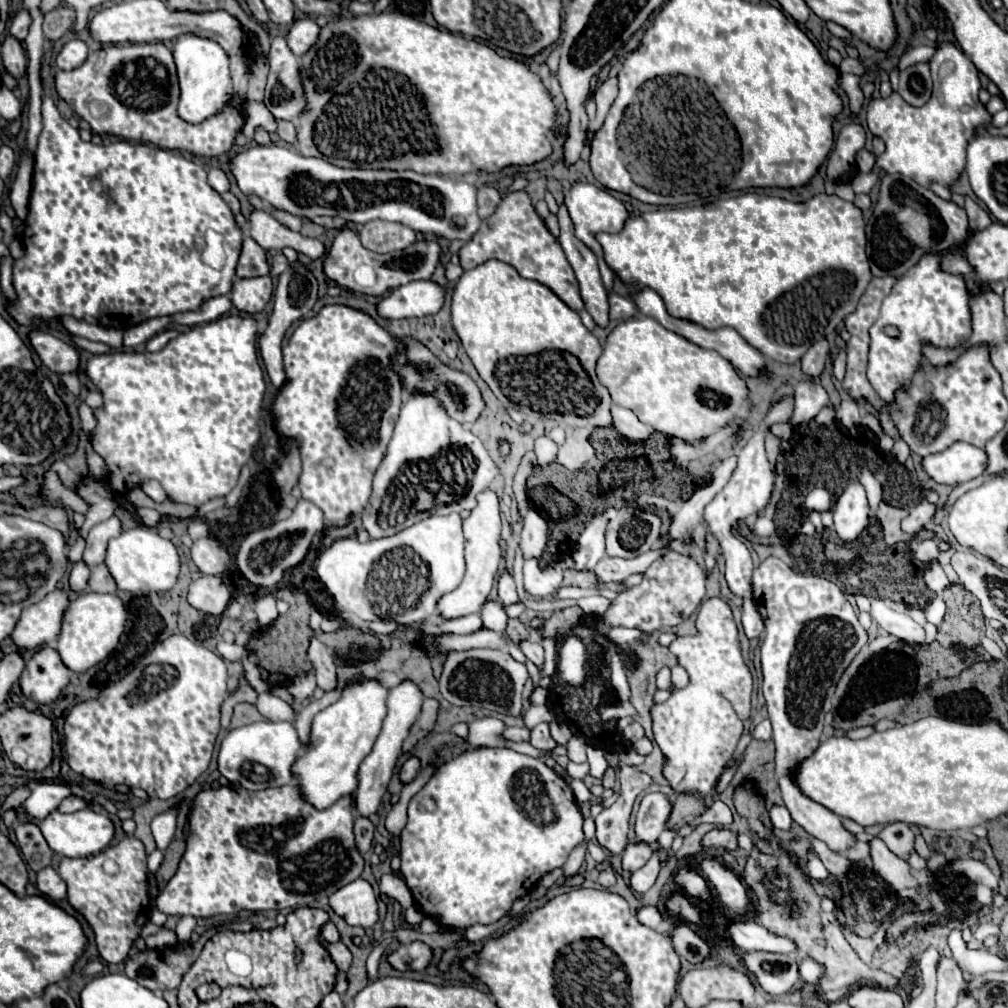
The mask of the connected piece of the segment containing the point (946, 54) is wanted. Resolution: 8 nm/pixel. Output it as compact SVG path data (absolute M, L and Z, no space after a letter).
M944 42L938 46L936 54L930 60L934 90L930 100L922 108L906 104L902 96L892 92L888 98L872 98L868 104L868 128L874 136L882 138L886 144L884 154L876 160L871 172L844 180L856 195L868 194L880 179L880 172L898 172L912 178L914 182L930 188L932 182L938 182L946 188L960 180L960 174L966 168L966 146L972 140L972 130L976 134L978 126L990 126L990 114L986 106L978 100L980 78L978 70L968 60L968 56L958 50L954 44Z

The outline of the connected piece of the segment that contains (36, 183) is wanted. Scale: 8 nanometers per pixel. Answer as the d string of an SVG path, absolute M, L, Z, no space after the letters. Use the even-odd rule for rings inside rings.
M46 40L46 52L42 56L42 70L40 70L40 78L42 78L42 86L44 86L44 94L42 94L42 132L38 136L38 146L34 152L34 180L32 180L32 194L30 194L30 206L28 206L28 216L26 216L26 228L24 228L24 248L26 254L20 260L14 260L14 290L18 294L18 300L14 304L8 304L8 312L12 314L12 318L20 324L26 326L34 326L36 318L46 318L46 320L56 320L62 314L70 314L74 318L92 322L92 324L102 324L102 326L136 326L140 322L146 322L150 318L158 318L158 316L170 316L176 312L188 312L188 310L198 310L200 302L214 298L214 296L224 296L232 290L232 278L234 278L234 268L240 256L240 248L242 248L242 232L234 226L234 216L230 212L230 208L226 206L226 202L220 198L218 192L214 192L208 182L206 182L206 170L196 164L194 160L186 158L180 152L170 152L170 150L162 150L162 148L154 148L148 144L132 144L126 140L108 144L108 146L96 146L92 142L82 142L78 136L78 130L72 128L56 110L54 100L50 98L50 56L52 56L52 48L54 42ZM206 230L214 230L218 234L224 236L224 266L222 268L212 268L208 264L202 262L200 252L202 252L202 244L204 244L204 236Z

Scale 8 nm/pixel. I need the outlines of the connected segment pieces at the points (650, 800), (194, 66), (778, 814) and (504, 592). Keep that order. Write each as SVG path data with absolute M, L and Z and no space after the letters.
M662 792L646 794L636 814L636 838L652 844L666 828L670 812L672 812L672 804L668 802L666 794Z
M182 34L176 38L176 44L174 44L174 60L178 68L180 90L182 90L180 106L178 106L178 116L182 120L198 124L208 116L220 112L230 102L232 78L228 68L228 54L218 42L202 36L194 36L194 34Z
M774 804L774 806L770 806L768 814L770 814L770 820L772 820L772 824L774 824L776 828L780 828L780 830L788 830L788 828L790 828L792 818L790 818L790 812L788 812L784 806Z
M506 568L500 570L498 574L498 596L504 604L514 604L518 602L518 592L516 592L516 584L514 584L514 578L510 576L510 572Z

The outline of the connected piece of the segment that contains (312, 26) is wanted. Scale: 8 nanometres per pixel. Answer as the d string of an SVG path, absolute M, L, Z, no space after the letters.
M300 18L292 24L286 42L290 44L290 50L294 52L294 56L302 56L308 52L308 48L318 40L318 32L320 26L312 20L312 18Z

